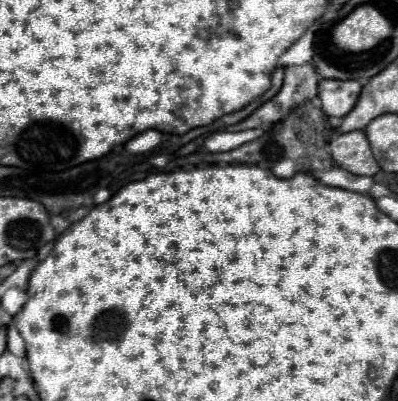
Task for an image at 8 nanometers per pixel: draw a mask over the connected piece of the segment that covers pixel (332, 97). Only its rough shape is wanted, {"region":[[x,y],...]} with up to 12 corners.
{"region":[[319,81],[323,113],[345,117],[361,93],[359,81]]}

